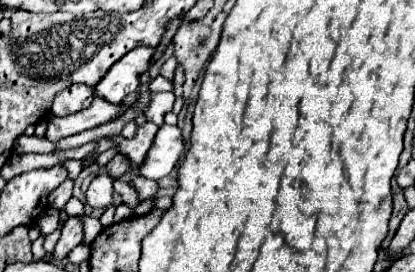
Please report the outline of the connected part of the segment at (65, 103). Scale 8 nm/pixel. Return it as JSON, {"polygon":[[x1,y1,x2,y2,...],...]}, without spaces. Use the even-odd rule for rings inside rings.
{"polygon":[[71,84,69,88,65,88,63,92,55,94,53,100,53,108,51,112,55,116,67,116,67,114,75,114,79,110,85,110,91,106,93,100,93,90,87,88,85,84]]}

